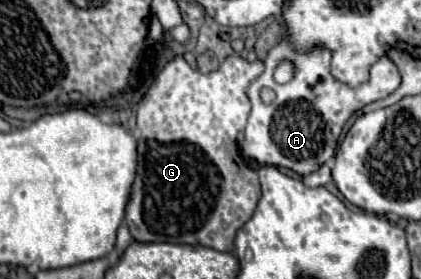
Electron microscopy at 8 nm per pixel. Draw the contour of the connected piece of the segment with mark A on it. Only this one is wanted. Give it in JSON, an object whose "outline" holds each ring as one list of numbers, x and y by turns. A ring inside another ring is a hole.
{"outline":[[288,37,280,39,264,59,264,73,250,85,248,97,252,101,252,111,246,125,246,139,240,145,246,157,256,159,260,165,276,165,288,167,300,175,308,175,318,171,318,167,334,157,338,137,342,133,344,123,352,113,362,109,364,105,386,99,400,85,400,73,396,65,388,57,380,57,370,67,370,77,364,85,352,89,342,81,336,81,330,73,332,53,328,49,314,45,310,51,296,51],[282,59,290,59,296,65,296,75,290,83,278,85,272,79,276,65],[270,87,276,91,276,99,270,105,264,105,260,99,260,89]]}

